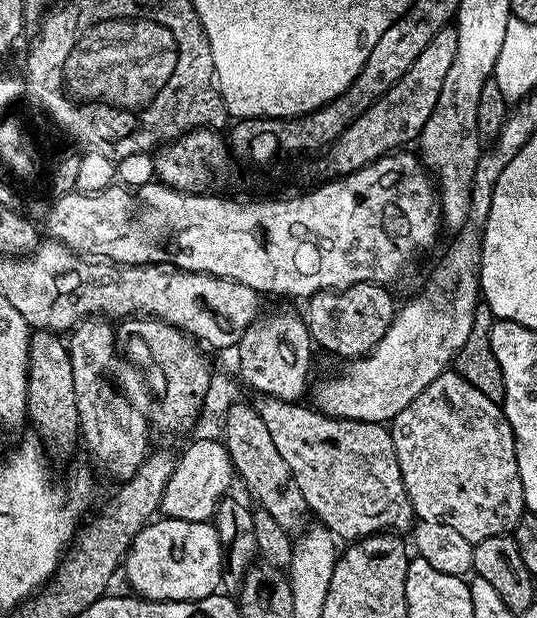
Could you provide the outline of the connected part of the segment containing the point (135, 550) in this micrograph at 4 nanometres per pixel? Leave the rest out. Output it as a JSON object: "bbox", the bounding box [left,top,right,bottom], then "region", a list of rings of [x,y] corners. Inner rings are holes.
{"bbox":[123,518,223,600],"region":[[[158,518],[139,531],[123,562],[131,588],[148,600],[201,600],[222,586],[223,550],[212,522]]]}

